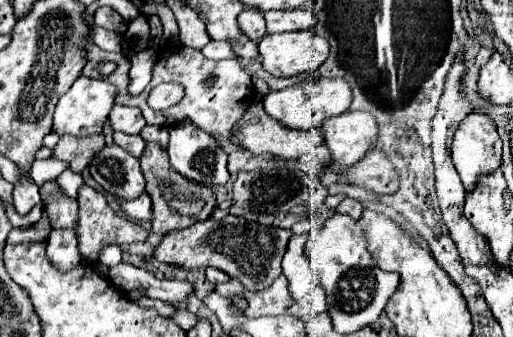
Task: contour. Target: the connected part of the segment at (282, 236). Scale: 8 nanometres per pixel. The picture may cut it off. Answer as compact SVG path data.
M227 214L223 220L209 218L185 230L167 232L153 248L153 256L159 262L179 266L183 270L209 266L219 268L229 274L229 278L237 278L245 288L251 288L253 292L263 292L273 284L275 278L281 276L281 258L287 252L287 242L291 234L291 230L261 226Z

